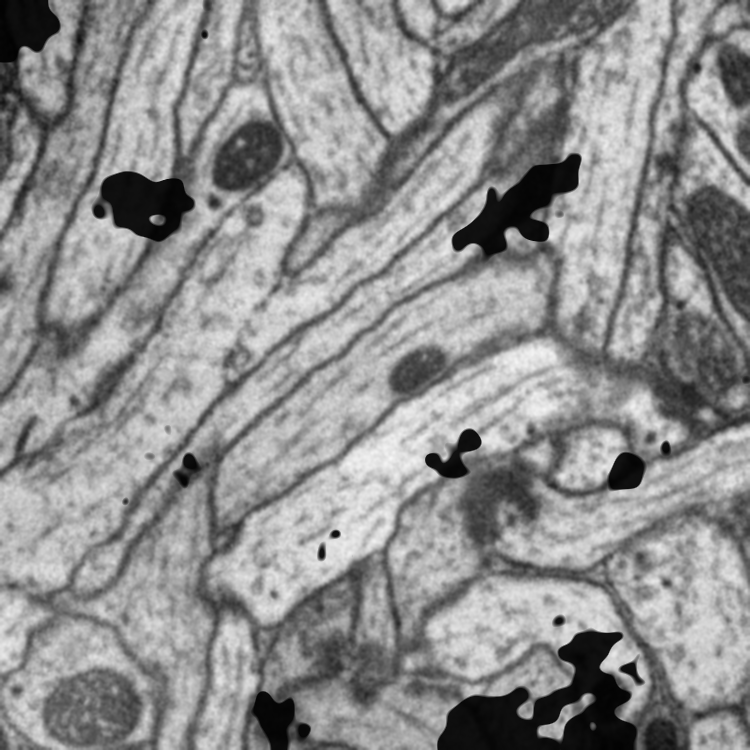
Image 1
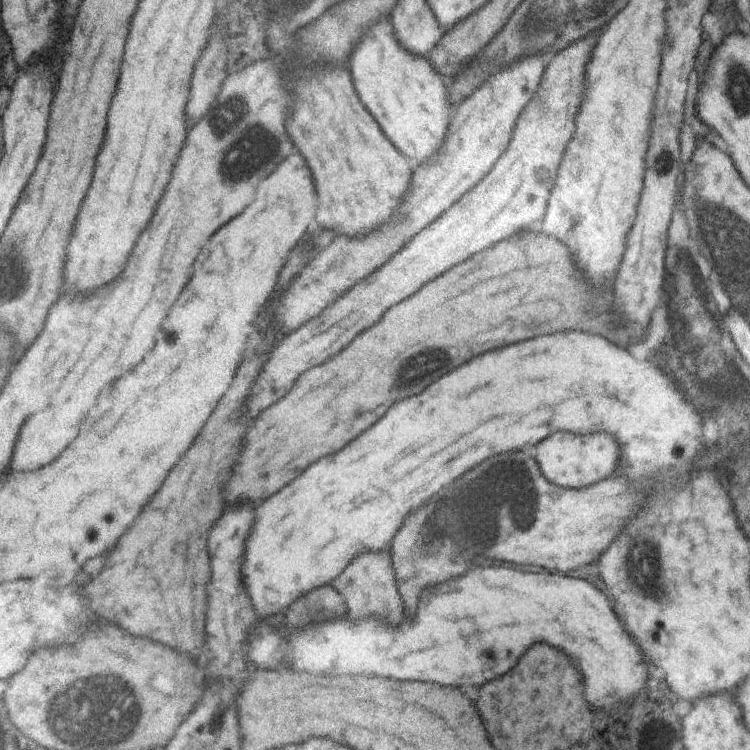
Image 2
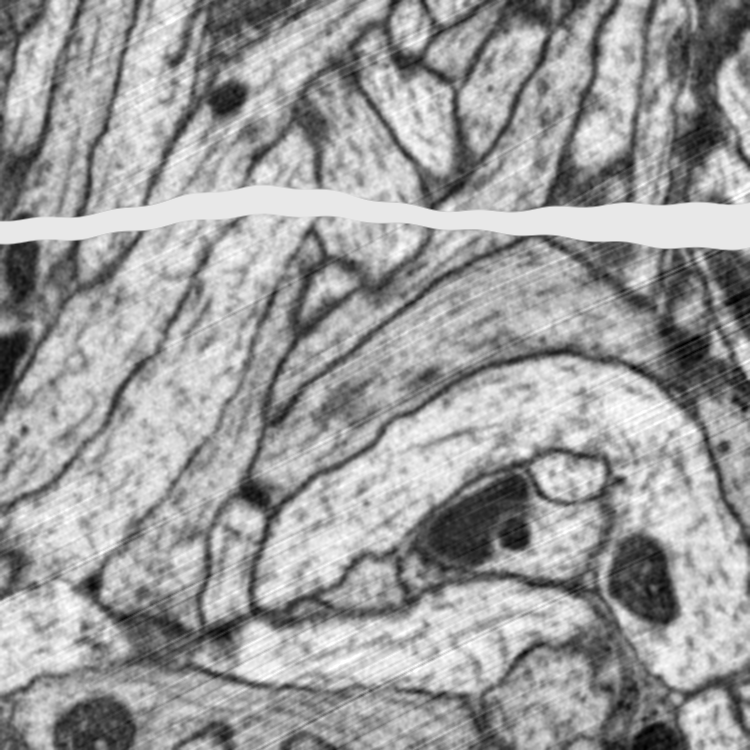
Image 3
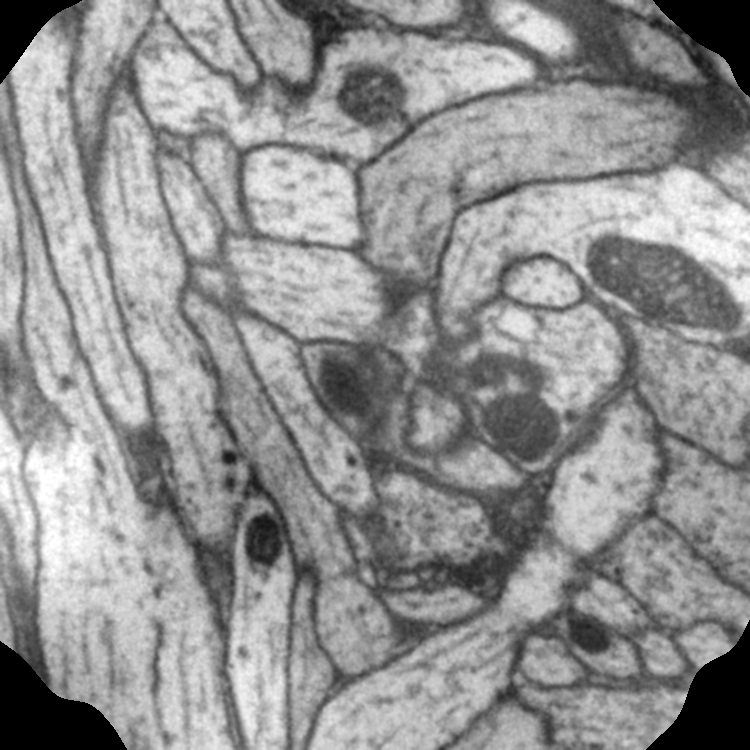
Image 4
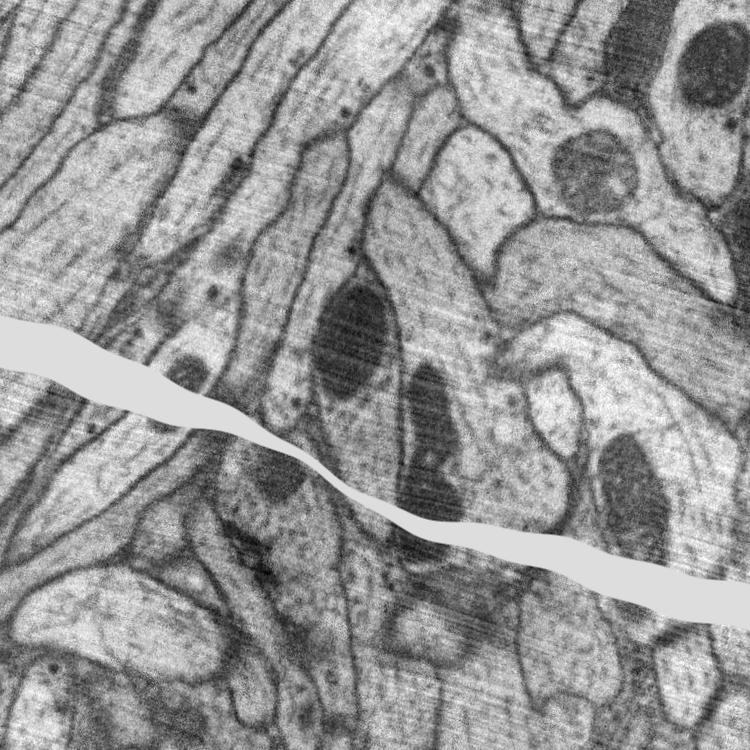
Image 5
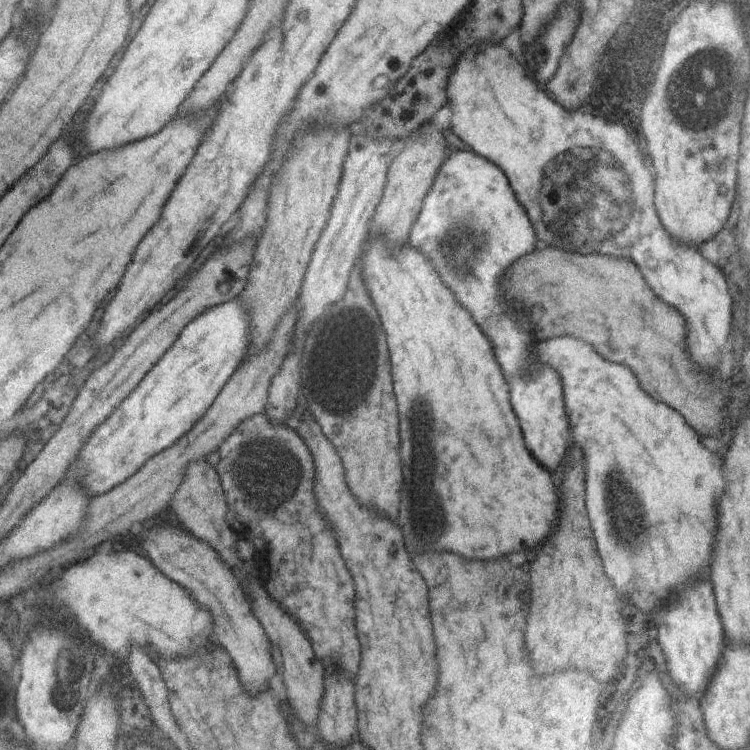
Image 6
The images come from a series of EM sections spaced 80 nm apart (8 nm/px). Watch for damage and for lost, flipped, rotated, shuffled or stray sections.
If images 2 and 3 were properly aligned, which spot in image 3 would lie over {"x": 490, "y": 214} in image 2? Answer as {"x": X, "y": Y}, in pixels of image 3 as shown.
{"x": 490, "y": 204}

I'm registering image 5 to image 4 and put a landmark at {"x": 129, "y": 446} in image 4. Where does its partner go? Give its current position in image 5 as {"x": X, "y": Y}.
{"x": 173, "y": 206}

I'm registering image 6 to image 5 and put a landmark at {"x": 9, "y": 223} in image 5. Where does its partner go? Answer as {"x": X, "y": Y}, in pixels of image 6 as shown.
{"x": 1, "y": 244}

